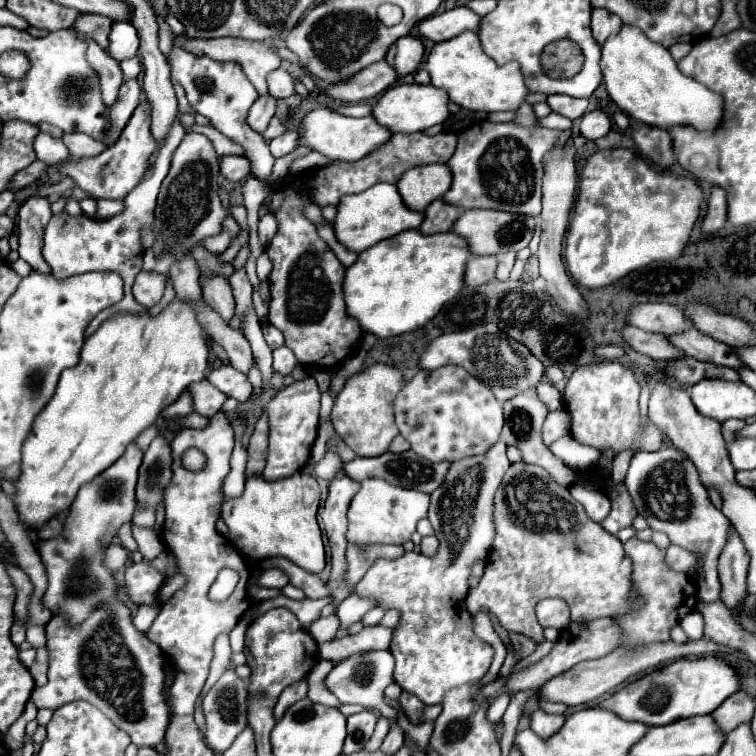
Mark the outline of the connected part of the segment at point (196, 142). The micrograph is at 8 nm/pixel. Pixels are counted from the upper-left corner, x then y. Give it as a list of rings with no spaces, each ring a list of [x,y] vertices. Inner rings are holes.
[[[187,134],[173,154],[171,170],[161,184],[155,210],[155,244],[145,252],[143,270],[167,274],[175,254],[189,252],[197,242],[221,232],[223,220],[231,216],[217,196],[219,184],[219,156],[203,134]]]

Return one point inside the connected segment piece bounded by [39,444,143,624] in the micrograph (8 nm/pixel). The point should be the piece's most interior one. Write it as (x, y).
(78, 582)

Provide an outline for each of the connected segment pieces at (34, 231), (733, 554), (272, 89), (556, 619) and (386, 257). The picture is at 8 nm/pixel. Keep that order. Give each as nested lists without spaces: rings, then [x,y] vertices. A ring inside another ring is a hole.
[[[43,196],[27,198],[19,208],[19,256],[31,264],[35,270],[51,272],[47,262],[43,262],[41,246],[43,246],[43,230],[51,218],[51,204]]]
[[[731,528],[719,556],[719,578],[723,586],[721,600],[727,608],[737,608],[739,602],[743,602],[743,596],[747,596],[747,566],[749,554],[737,530]]]
[[[275,70],[267,76],[267,84],[269,84],[269,94],[275,98],[289,98],[291,94],[295,94],[293,90],[293,76],[287,70]]]
[[[547,598],[547,600],[541,600],[535,608],[537,612],[537,618],[539,618],[539,624],[543,628],[547,626],[553,626],[557,630],[563,630],[571,618],[569,618],[569,606],[567,602],[563,602],[561,598]]]
[[[419,230],[395,234],[395,238],[387,238],[387,242],[359,254],[357,262],[347,268],[343,282],[347,312],[359,320],[365,332],[377,338],[423,328],[463,290],[465,266],[471,256],[469,242],[451,230],[431,236]]]

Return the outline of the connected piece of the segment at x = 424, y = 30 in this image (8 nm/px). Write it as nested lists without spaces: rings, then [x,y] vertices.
[[[467,6],[433,14],[419,24],[419,34],[433,42],[445,42],[459,36],[463,30],[479,30],[479,16]]]

